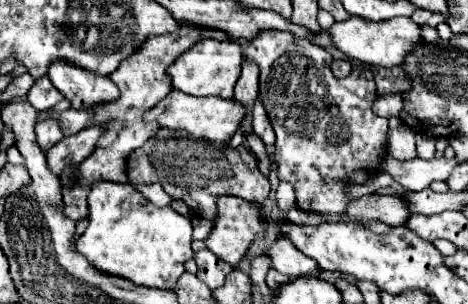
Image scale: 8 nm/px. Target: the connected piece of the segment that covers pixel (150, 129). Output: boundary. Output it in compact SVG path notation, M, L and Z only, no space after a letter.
M183 22L183 32L179 32L179 34L149 36L149 40L145 40L145 44L137 50L137 54L125 58L119 64L119 68L109 74L109 78L121 90L121 96L113 104L103 104L103 106L93 108L95 110L95 118L91 120L91 124L107 124L107 130L99 138L99 142L95 146L95 152L87 160L83 160L79 164L81 178L79 178L77 186L71 188L71 190L63 190L63 204L65 204L63 212L65 212L65 216L69 216L75 222L79 218L88 217L87 198L89 192L83 192L87 186L91 186L95 182L101 182L101 180L127 182L125 158L129 156L129 152L133 152L135 148L139 148L141 144L145 144L145 140L149 140L159 130L157 122L145 124L143 122L143 114L147 110L151 110L157 102L161 102L171 92L171 84L169 84L169 78L167 78L167 68L183 52L187 52L195 42L199 42L199 30L197 28L199 28L197 24Z

